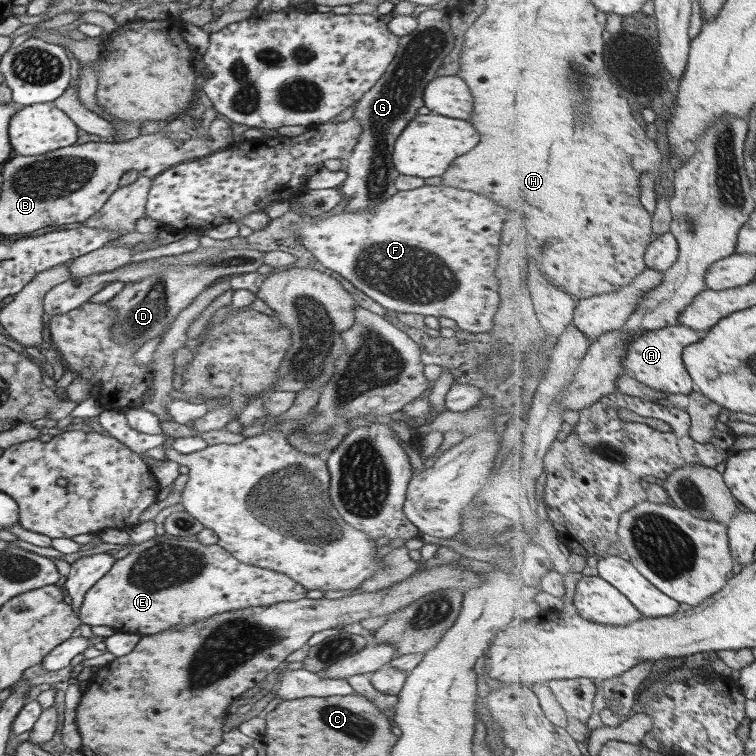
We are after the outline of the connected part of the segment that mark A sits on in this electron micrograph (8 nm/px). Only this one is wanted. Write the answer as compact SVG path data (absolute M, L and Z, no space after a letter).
M681 324L659 330L649 330L640 337L633 336L627 348L627 357L624 359L627 375L650 388L664 392L669 397L675 394L689 396L697 388L685 367L684 352L689 345L699 342L704 336L705 333Z

